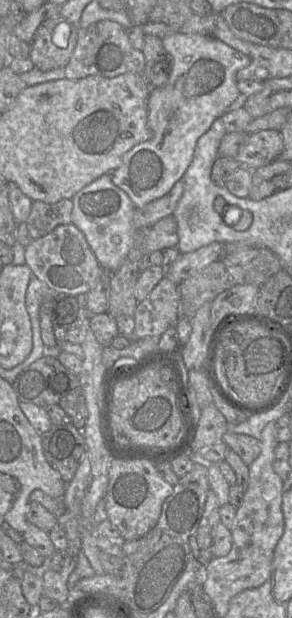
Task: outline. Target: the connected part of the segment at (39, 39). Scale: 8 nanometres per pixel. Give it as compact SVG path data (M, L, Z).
M63 16L45 20L36 30L30 43L29 59L41 71L65 68L70 61L77 43L80 24L71 27L66 47L58 47L53 43L54 29L62 22L70 21Z

